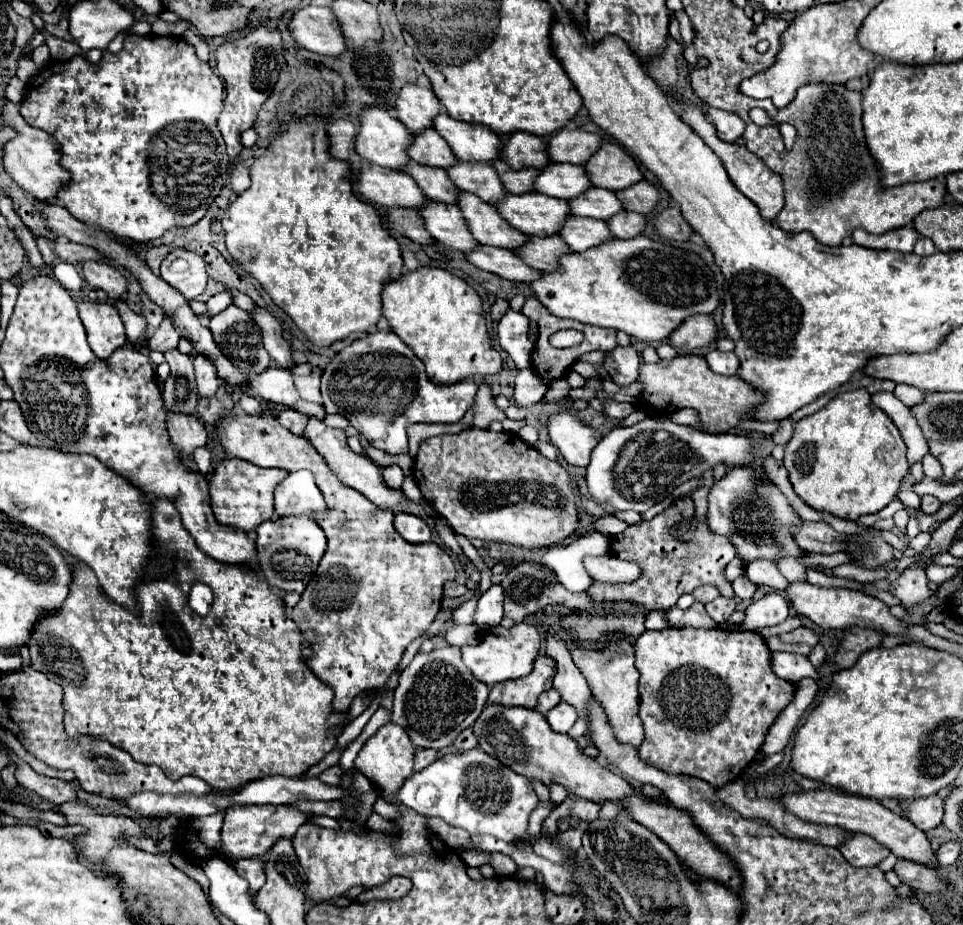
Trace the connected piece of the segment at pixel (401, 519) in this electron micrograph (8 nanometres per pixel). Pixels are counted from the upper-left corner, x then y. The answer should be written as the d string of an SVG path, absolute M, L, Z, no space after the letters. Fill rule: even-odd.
M405 512L395 514L395 530L411 544L431 540L431 530L425 524L425 520L421 520L419 516L413 516L413 514L405 514Z

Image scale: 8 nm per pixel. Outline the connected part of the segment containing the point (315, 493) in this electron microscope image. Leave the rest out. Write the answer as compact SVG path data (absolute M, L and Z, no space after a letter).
M309 470L291 472L283 482L277 484L275 510L279 516L289 516L289 514L313 516L315 512L321 514L325 512L325 500Z

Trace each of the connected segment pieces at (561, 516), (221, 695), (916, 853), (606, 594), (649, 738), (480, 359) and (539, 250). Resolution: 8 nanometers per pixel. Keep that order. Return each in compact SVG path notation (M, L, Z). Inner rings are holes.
M469 428L455 436L427 438L415 458L413 478L423 498L449 522L449 526L457 534L463 534L471 540L479 538L485 542L503 542L535 550L557 546L577 530L579 510L571 476L557 460L545 458L513 432Z
M156 498L153 504L153 536L155 536L155 546L157 552L163 554L173 554L175 558L175 570L169 578L165 580L155 580L155 582L147 582L141 584L139 588L139 600L141 600L141 616L135 616L133 612L125 610L123 606L115 604L111 598L105 596L103 588L99 586L99 582L95 582L95 574L91 568L87 568L85 564L79 564L79 568L73 572L73 584L71 584L71 592L63 604L63 608L43 620L39 620L37 628L33 630L33 636L29 640L29 652L31 652L31 666L39 672L43 672L49 680L57 682L63 686L65 692L65 700L63 700L63 708L65 708L65 732L69 734L69 738L75 738L79 734L87 734L93 738L101 738L125 752L129 752L133 756L133 760L141 762L141 764L155 764L159 766L165 776L169 776L171 780L179 780L181 776L197 776L201 780L205 780L213 790L219 792L237 792L239 788L243 788L245 784L265 778L265 776L275 776L275 774L285 774L285 776L303 776L311 766L319 764L323 760L323 756L327 752L331 752L337 744L337 736L341 734L339 726L343 728L345 724L351 722L349 712L333 712L333 690L321 682L311 668L307 666L301 648L303 648L303 636L299 636L297 624L287 616L283 600L269 588L267 580L243 566L233 566L233 564L223 564L217 562L213 558L209 558L205 552L201 552L195 544L195 540L189 536L189 532L183 528L181 518L172 499ZM193 582L205 582L207 586L211 586L215 600L213 600L213 610L201 618L197 616L189 604L187 604L187 596L189 596L189 586ZM335 730L333 736L329 736L329 732Z
M823 788L823 790L803 792L803 794L789 794L789 796L781 798L781 802L789 812L797 814L803 820L817 822L817 824L827 824L827 826L839 826L839 828L843 828L847 832L867 834L875 842L889 848L897 858L913 860L917 864L929 864L929 868L939 868L935 850L931 848L931 842L927 840L925 832L915 828L907 818L903 818L899 814L893 814L891 810L883 808L877 800L851 796L851 794L839 794L835 790Z
M683 496L673 502L673 506L665 508L661 514L657 514L649 522L637 522L627 526L625 532L617 534L611 540L613 554L623 560L631 560L641 564L643 576L633 584L601 584L593 582L593 586L587 590L595 602L603 600L631 600L639 606L645 606L649 610L665 610L675 606L679 596L695 590L703 584L713 584L721 595L727 598L735 596L731 582L725 578L725 566L735 558L735 548L725 536L713 536L709 528L703 524L697 526L693 540L679 542L671 536L671 526L675 520L691 520L695 512L691 496Z
M665 628L643 632L635 640L635 668L641 674L639 718L645 728L645 740L639 748L641 758L663 772L695 776L715 788L743 776L765 742L769 726L795 696L795 684L781 680L773 672L771 652L765 638L757 632L723 628Z
M417 268L415 272L405 272L395 282L387 282L381 292L381 302L383 316L387 318L391 330L405 344L409 344L409 348L413 348L413 352L425 364L429 380L437 384L455 384L457 380L463 380L467 376L493 376L501 372L501 354L495 352L489 344L481 298L463 278L457 278L441 268Z
M549 236L549 238L529 238L529 242L515 250L515 254L529 264L531 268L539 272L555 272L557 270L557 258L569 254L569 246L559 240L559 236Z

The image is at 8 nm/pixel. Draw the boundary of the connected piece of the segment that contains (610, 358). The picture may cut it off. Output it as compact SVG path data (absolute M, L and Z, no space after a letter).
M617 346L613 352L605 356L605 370L611 376L611 380L619 386L631 386L637 380L639 372L639 354L633 346L623 348Z

